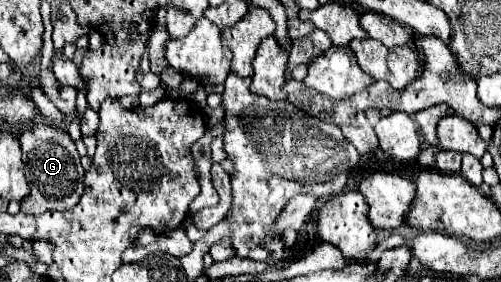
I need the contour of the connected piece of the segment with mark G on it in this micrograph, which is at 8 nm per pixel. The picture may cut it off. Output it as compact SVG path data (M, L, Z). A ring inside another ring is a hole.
M31 123L19 133L25 175L29 179L29 195L21 203L23 213L39 215L51 209L71 209L83 195L83 173L85 169L79 163L79 153L75 149L73 139L61 127L47 123Z

